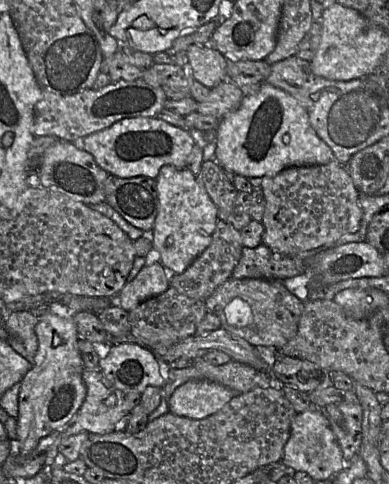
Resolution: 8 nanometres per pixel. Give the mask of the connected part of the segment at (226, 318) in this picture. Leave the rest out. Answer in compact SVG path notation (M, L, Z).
M236 279L220 285L203 301L208 312L219 317L221 327L255 347L274 350L285 346L295 337L304 302L299 300L285 285L285 280Z

